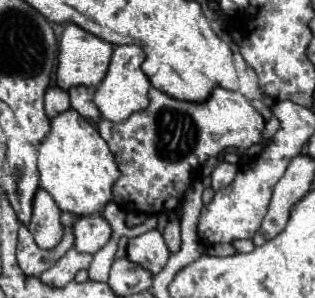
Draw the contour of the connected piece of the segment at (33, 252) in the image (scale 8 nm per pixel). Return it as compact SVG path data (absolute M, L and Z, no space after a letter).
M70 212L64 214L64 236L62 236L62 242L52 250L38 248L36 242L34 242L34 236L30 234L30 230L24 224L20 224L16 260L18 260L18 266L22 268L22 272L28 274L28 276L40 276L44 270L54 266L72 248L72 244L74 244L72 226L78 218L80 216L74 216Z

